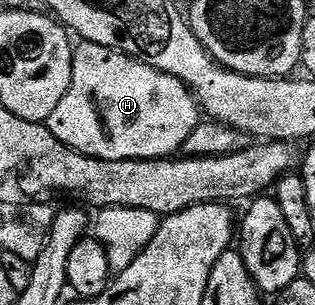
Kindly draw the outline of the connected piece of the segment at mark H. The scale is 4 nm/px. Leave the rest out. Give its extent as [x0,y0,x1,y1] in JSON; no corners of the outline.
[48,41,200,160]

